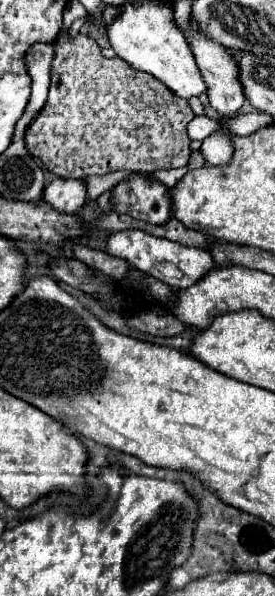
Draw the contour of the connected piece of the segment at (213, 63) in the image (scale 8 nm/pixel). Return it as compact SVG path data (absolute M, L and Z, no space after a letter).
M190 22L188 34L190 34L188 44L190 44L192 52L194 52L196 64L198 64L200 72L202 72L202 78L204 78L206 86L208 86L206 94L208 94L208 98L210 98L212 108L214 108L218 114L222 114L224 118L228 118L228 120L234 118L234 116L238 114L238 110L242 108L242 104L244 104L246 98L244 98L242 86L240 86L240 82L238 82L238 66L236 66L234 58L230 56L230 50L226 50L226 48L214 44L210 38L206 38L204 34L200 34L194 22Z

